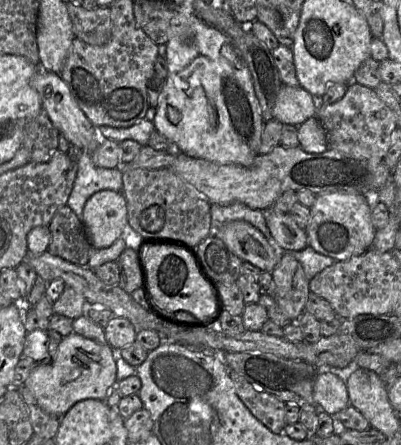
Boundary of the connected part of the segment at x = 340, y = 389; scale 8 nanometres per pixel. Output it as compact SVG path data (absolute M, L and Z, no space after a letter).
M331 372L319 373L313 388L319 411L335 415L350 405L345 378Z

